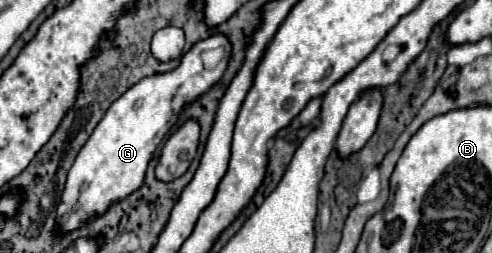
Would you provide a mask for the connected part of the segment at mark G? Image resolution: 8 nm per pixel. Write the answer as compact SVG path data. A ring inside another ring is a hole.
M213 33L207 39L197 41L187 53L181 55L179 67L165 73L153 73L129 87L105 113L97 129L77 155L67 183L61 195L61 205L57 207L59 225L63 231L73 231L89 221L93 215L107 211L107 207L143 185L145 169L167 131L177 123L179 113L185 105L193 103L205 95L213 85L217 85L227 69L231 57L231 43L225 33ZM215 47L225 47L227 55L217 69L207 71L201 63L201 53Z

